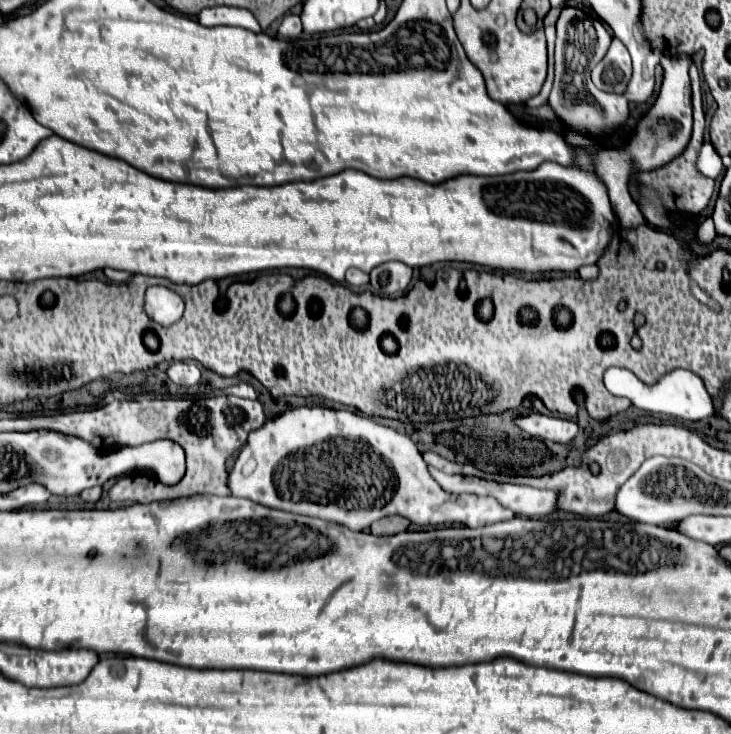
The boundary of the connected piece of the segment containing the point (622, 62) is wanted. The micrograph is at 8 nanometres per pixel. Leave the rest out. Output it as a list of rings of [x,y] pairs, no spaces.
[[[612,38],[608,54],[592,70],[592,82],[596,84],[596,88],[606,92],[624,92],[630,74],[632,74],[630,52],[618,38]]]

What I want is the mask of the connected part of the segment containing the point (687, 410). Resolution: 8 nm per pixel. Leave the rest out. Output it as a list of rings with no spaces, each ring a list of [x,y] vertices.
[[[610,368],[604,374],[604,384],[612,394],[630,398],[632,406],[636,406],[640,410],[660,412],[660,414],[668,414],[668,416],[674,416],[680,420],[690,420],[690,422],[698,422],[698,420],[706,420],[706,418],[714,416],[712,396],[708,394],[702,378],[690,370],[682,370],[682,368],[672,370],[672,372],[664,374],[656,384],[648,386],[648,384],[642,384],[642,380],[636,378],[634,372],[630,372],[630,370]]]

